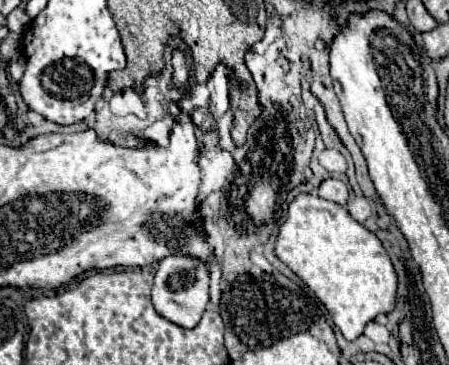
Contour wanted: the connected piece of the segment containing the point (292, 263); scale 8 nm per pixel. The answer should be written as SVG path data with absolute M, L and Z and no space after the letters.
M299 194L289 204L287 222L279 228L275 254L325 304L345 340L357 340L369 322L395 308L397 274L381 240L335 202Z

